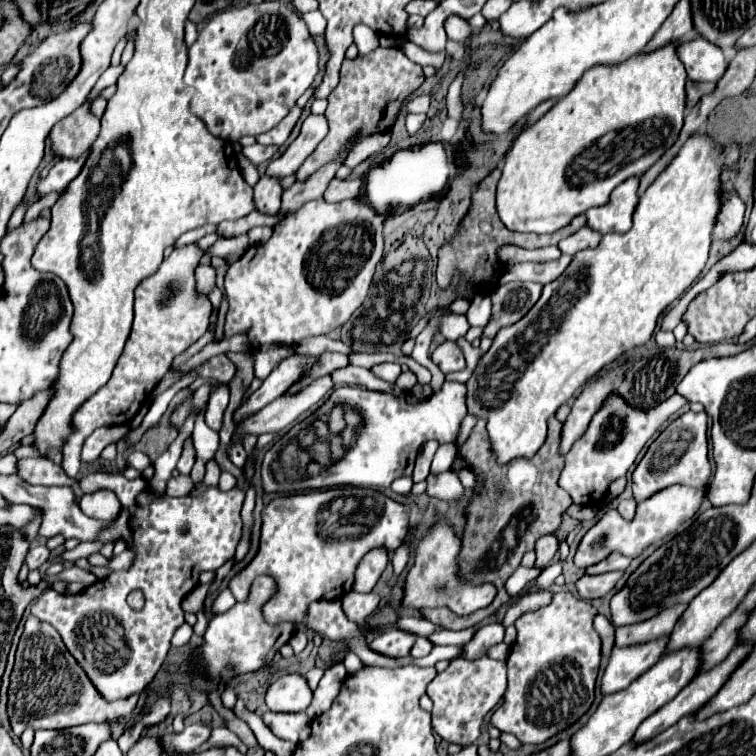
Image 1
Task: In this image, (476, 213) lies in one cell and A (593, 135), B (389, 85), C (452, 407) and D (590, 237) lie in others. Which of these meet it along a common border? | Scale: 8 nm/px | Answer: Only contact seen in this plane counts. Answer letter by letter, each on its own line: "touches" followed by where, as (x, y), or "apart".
A: touches (517, 230)
B: apart
C: apart
D: touches (571, 234)

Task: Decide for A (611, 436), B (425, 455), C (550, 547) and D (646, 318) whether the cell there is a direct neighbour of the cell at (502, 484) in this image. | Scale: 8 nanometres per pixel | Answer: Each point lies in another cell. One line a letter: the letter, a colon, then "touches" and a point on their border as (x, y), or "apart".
A: touches (560, 485)
B: apart
C: touches (540, 537)
D: touches (489, 443)

